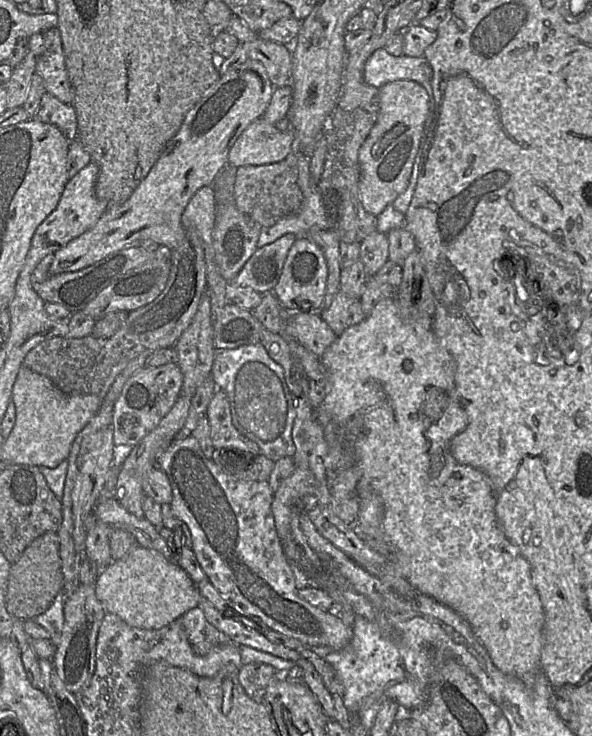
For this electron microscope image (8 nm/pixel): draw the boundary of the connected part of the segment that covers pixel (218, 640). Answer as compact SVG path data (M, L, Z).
M199 606L190 609L180 618L191 648L197 655L206 655L220 644L233 641L207 621Z

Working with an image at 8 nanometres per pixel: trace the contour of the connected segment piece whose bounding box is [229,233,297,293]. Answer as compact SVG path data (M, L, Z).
M288 233L259 247L229 283L235 287L249 287L259 293L271 292L280 278L288 251L296 239L296 235Z

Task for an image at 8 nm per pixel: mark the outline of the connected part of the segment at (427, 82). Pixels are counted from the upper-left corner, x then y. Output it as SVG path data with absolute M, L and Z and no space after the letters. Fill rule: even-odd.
M379 48L367 59L363 77L367 84L378 89L396 80L413 80L426 89L429 111L435 112L432 89L433 69L424 56L411 57L405 54L393 56L385 48Z

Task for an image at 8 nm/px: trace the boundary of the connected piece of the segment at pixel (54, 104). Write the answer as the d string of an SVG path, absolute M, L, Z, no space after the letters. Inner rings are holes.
M46 92L35 114L40 122L56 126L71 142L77 139L77 117L72 104L65 104Z

